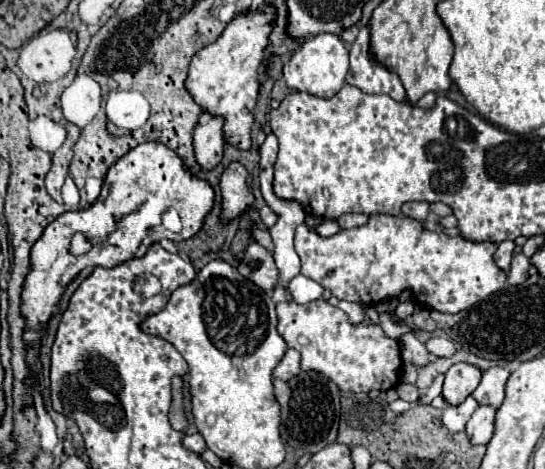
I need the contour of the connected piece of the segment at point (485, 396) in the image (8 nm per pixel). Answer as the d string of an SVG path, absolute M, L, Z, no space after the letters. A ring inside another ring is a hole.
M493 366L493 368L485 370L481 384L473 392L473 398L479 404L489 404L489 406L499 408L503 402L503 396L505 396L505 384L509 380L509 374L511 374L511 370L505 366Z

